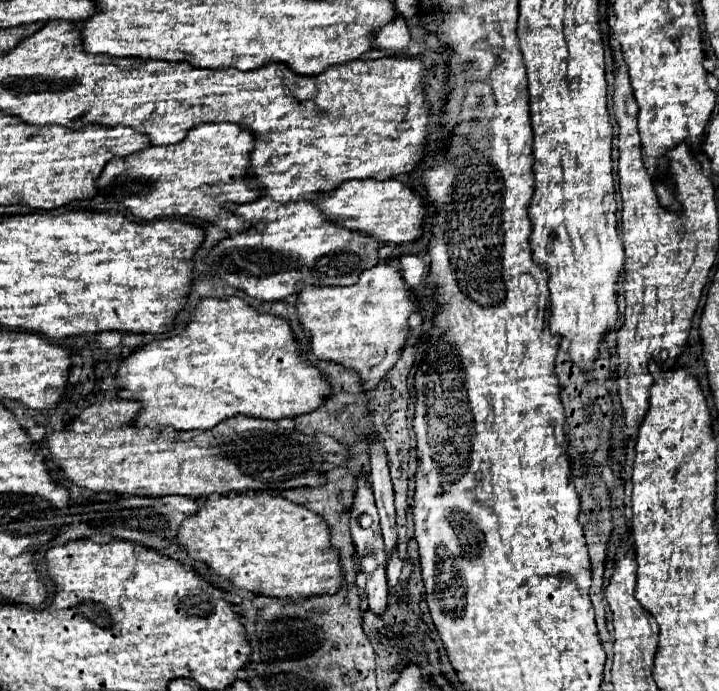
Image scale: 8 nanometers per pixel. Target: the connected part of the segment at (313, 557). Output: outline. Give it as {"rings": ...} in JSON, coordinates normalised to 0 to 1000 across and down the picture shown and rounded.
{"rings":[[[320,713],[295,716],[278,732],[275,742],[261,745],[248,763],[245,783],[267,812],[281,812],[298,832],[317,838],[325,849],[370,864],[431,864],[448,858],[467,858],[476,844],[470,800],[459,789],[456,763],[448,748],[412,731],[392,716],[378,713]]]}

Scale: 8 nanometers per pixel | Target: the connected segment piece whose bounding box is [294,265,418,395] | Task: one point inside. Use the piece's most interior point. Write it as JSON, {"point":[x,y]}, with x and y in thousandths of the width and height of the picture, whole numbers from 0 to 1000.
{"point":[505,473]}

